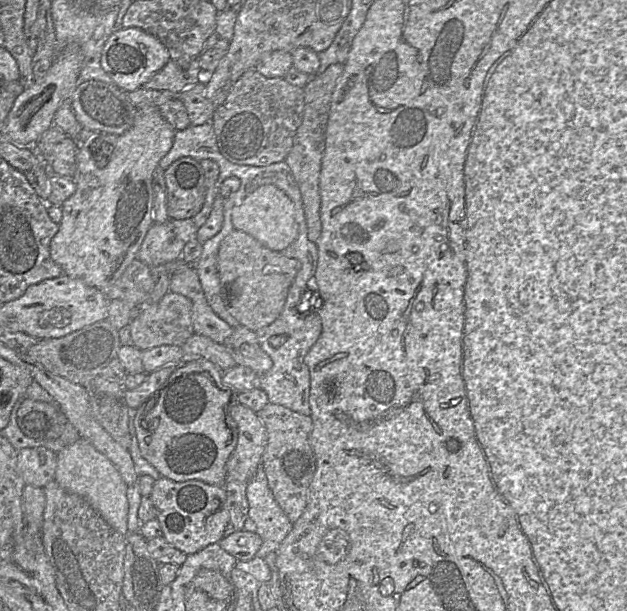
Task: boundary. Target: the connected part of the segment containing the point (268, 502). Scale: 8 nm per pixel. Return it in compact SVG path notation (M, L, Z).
M258 467L254 476L248 481L246 487L246 498L248 501L248 518L256 524L256 533L262 540L261 547L256 556L265 558L270 552L276 552L282 541L292 529L292 523L276 502L267 482L266 475L261 467Z

